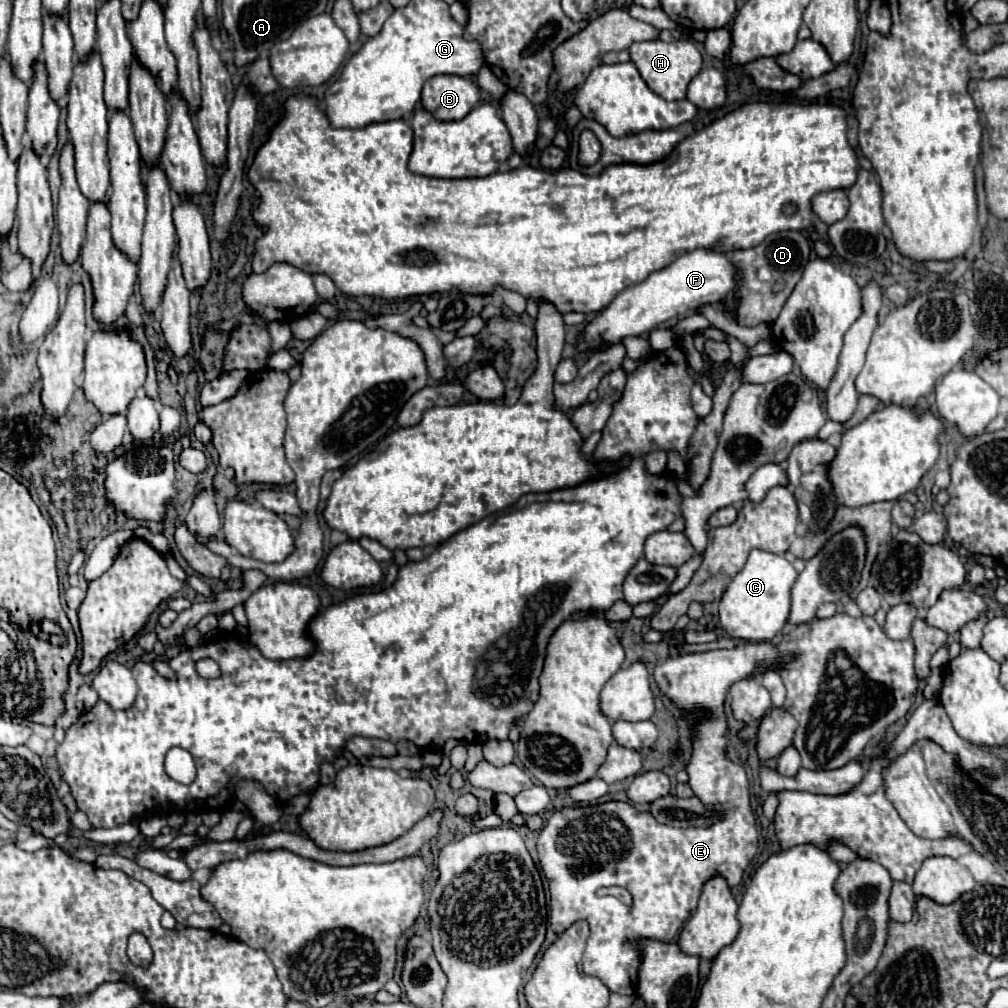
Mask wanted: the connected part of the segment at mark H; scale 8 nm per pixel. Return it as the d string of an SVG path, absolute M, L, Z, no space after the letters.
M683 38L679 42L663 42L663 40L633 42L629 48L629 54L631 54L631 62L637 66L641 78L647 82L647 86L665 100L683 100L687 94L689 82L701 70L701 64L703 64L701 52L687 38Z

